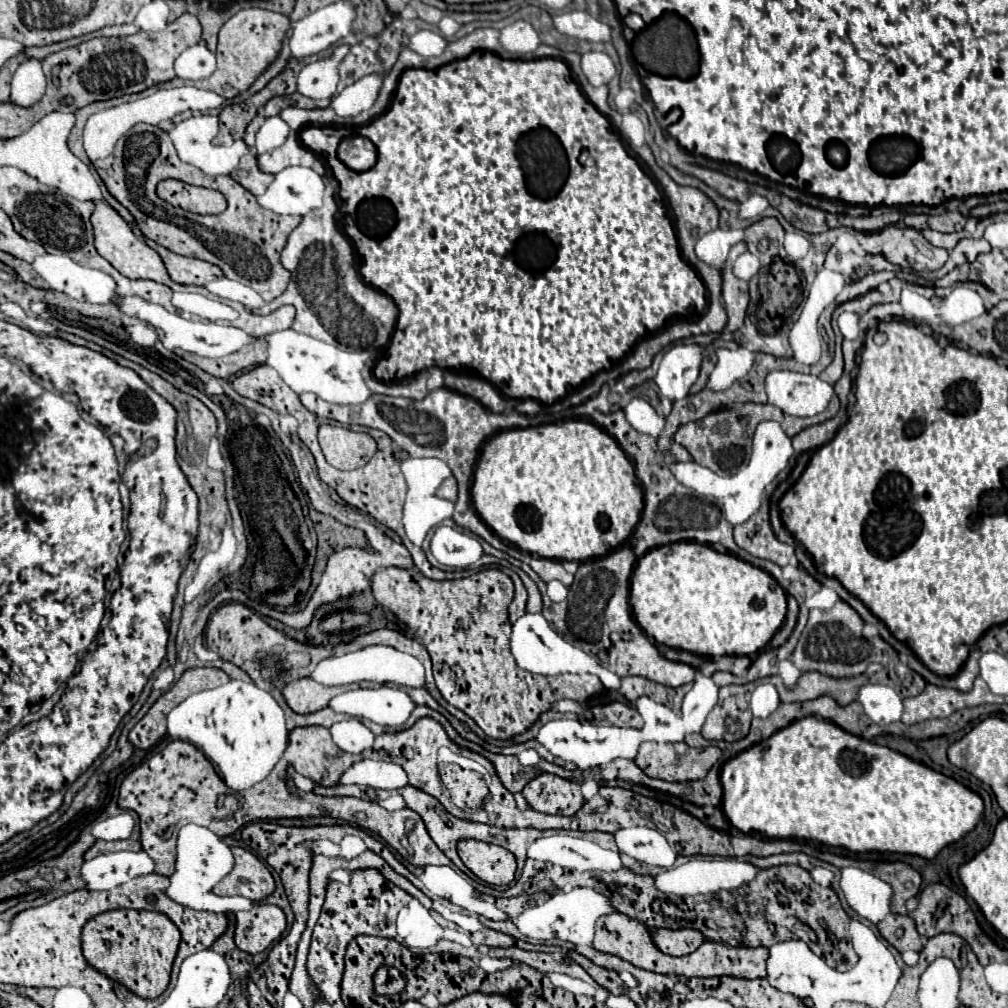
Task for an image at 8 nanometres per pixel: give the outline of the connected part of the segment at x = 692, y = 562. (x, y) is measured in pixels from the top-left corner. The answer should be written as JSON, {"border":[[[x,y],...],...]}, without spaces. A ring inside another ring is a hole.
{"border":[[[699,542],[649,550],[633,572],[629,604],[649,638],[697,656],[753,656],[771,642],[787,612],[787,596],[767,572]]]}

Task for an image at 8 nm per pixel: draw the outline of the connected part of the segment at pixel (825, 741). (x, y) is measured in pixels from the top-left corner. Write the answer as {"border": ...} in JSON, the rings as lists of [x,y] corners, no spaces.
{"border":[[[807,716],[807,718],[795,720],[787,728],[775,732],[771,738],[767,738],[767,740],[751,746],[749,750],[737,754],[735,758],[727,760],[721,770],[721,786],[723,786],[721,810],[723,810],[725,818],[729,820],[729,824],[743,834],[759,834],[763,838],[777,838],[777,840],[793,840],[793,838],[815,840],[815,842],[821,842],[827,846],[841,846],[841,848],[847,848],[847,850],[859,852],[859,854],[861,852],[891,852],[891,854],[913,854],[913,856],[931,860],[939,854],[941,848],[961,840],[967,832],[971,832],[983,814],[983,800],[975,792],[965,788],[963,784],[955,782],[953,778],[947,778],[943,774],[927,768],[921,762],[915,762],[899,752],[893,752],[887,746],[879,746],[879,744],[867,742],[859,736],[853,736],[849,732],[843,732],[839,726],[831,724],[829,720],[817,718],[817,716]]]}

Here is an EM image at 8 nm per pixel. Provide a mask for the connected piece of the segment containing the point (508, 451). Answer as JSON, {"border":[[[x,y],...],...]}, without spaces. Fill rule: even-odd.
{"border":[[[567,420],[561,424],[545,424],[545,426],[531,426],[531,428],[515,428],[515,430],[503,430],[499,434],[495,434],[493,438],[489,438],[489,442],[485,444],[481,458],[477,462],[475,468],[475,476],[473,476],[473,486],[471,486],[471,500],[473,506],[479,514],[479,518],[503,540],[507,540],[509,544],[515,544],[519,550],[539,556],[539,558],[549,558],[549,560],[571,560],[571,562],[585,562],[587,558],[597,558],[597,556],[605,556],[611,550],[615,550],[617,546],[621,546],[633,532],[635,524],[639,522],[641,510],[643,510],[643,490],[641,484],[635,476],[633,464],[627,458],[627,454],[619,448],[619,444],[605,432],[601,430],[597,424],[593,422],[585,422],[585,420]]]}

